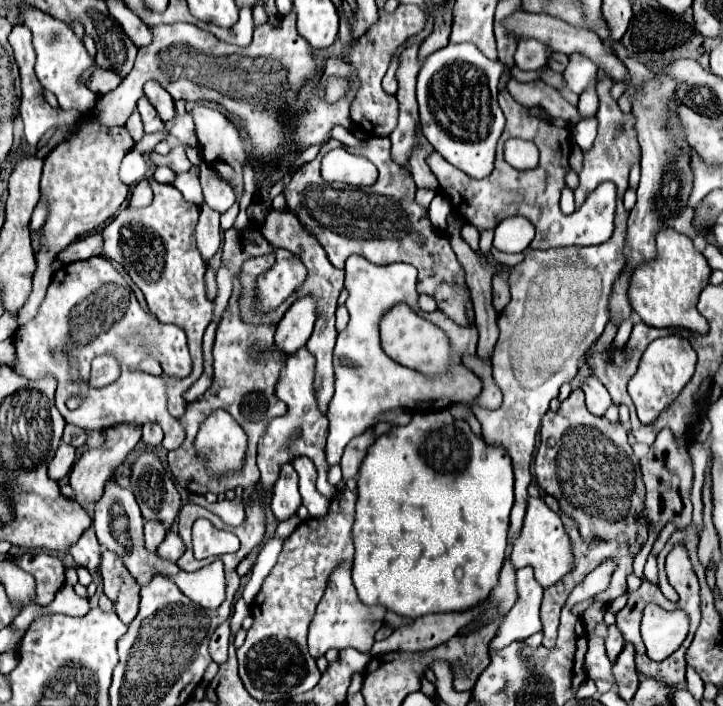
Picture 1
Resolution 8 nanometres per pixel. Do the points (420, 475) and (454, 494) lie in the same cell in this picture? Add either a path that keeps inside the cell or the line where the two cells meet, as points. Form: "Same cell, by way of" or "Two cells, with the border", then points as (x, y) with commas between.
Same cell, by way of (434, 494)

